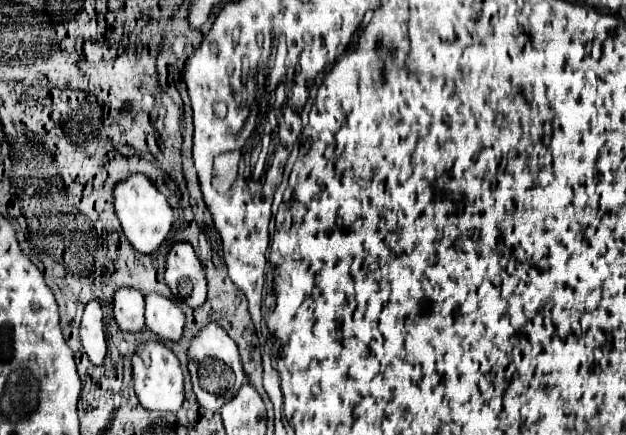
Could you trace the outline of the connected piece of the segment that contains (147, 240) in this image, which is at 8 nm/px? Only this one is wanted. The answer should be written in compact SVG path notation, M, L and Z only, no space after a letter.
M132 173L126 179L120 179L114 187L114 211L122 225L122 231L130 245L146 255L156 253L168 239L168 233L174 223L172 209L166 197L154 187L154 183L144 173Z

